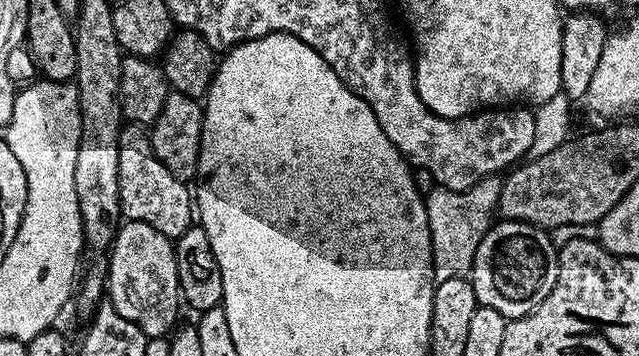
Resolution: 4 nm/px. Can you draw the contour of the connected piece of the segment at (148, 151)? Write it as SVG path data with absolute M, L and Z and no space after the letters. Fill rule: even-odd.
M124 124L119 136L117 171L119 211L127 221L149 223L149 227L157 227L161 235L172 239L180 237L193 224L192 190L187 190L188 186L184 182L178 181L173 175L169 175L169 171L165 171L165 163L157 159L144 126Z

